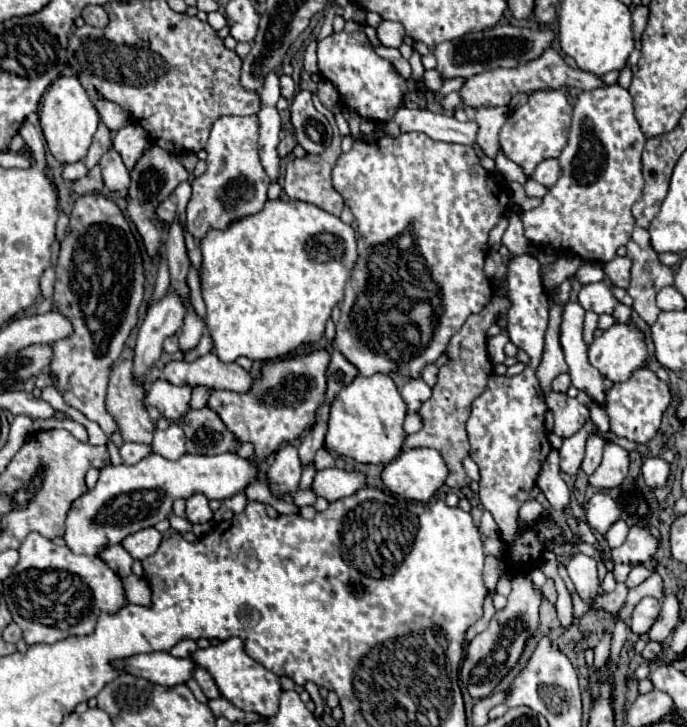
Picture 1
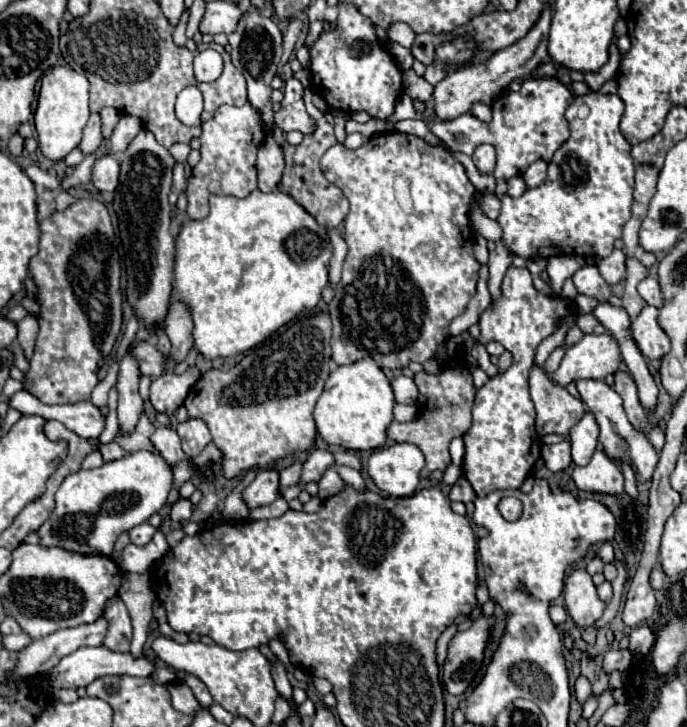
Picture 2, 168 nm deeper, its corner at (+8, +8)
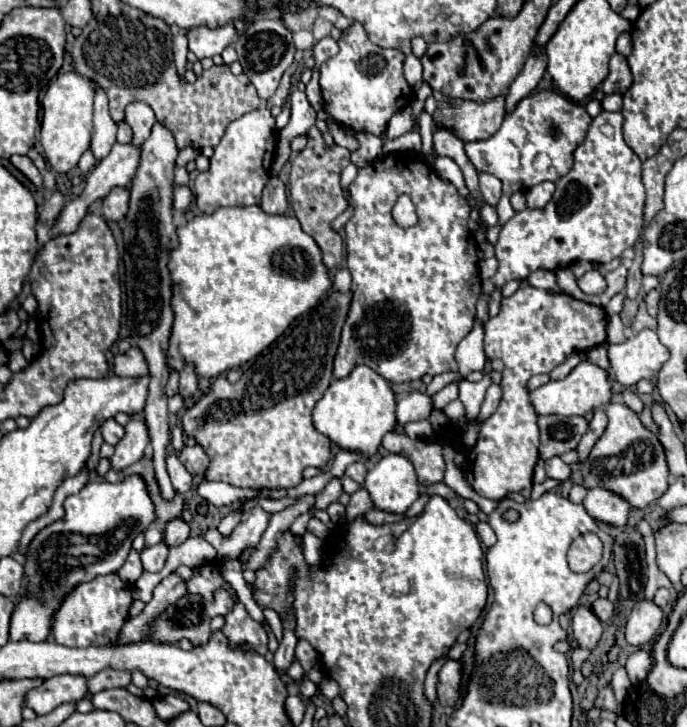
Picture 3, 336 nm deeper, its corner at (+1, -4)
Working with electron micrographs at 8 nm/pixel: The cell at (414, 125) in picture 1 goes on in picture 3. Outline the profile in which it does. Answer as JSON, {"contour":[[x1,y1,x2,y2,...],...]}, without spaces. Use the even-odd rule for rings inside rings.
{"contour":[[544,90,544,92,534,92,520,100,516,108,506,114,502,128,488,140,478,140,472,144,464,144,466,156,474,164,478,172,490,172,502,182,502,198,496,206,500,222,492,228,488,228,488,242,496,244,500,228,512,218,514,210,510,206,510,196,518,190,528,190,534,184,540,184,544,180,556,182,562,178,570,168,574,160,574,150,576,146,584,140,588,124,590,124,590,114,586,108,578,102,572,102,560,92,554,90],[540,156,540,168,536,168],[546,156,546,162,542,164,542,158]]}

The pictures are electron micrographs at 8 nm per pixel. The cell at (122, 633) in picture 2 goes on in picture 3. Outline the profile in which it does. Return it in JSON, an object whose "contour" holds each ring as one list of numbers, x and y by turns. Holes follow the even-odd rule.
{"contour":[[104,668,88,682,88,696,106,690,106,688,124,688,132,682,132,672,128,670,116,670,116,668]]}

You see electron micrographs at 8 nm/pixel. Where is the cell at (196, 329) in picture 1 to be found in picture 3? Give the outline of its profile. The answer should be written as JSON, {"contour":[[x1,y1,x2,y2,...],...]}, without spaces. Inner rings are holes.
{"contour":[[184,364,180,372,180,394,188,398,196,392,196,386,198,386,198,376,196,372,192,372,192,364]]}

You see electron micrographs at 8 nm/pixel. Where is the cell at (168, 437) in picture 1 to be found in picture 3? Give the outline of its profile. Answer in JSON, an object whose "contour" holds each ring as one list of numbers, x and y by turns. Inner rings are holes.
{"contour":[[168,454,166,464,168,464,168,474,170,474,174,490,186,494,192,488,192,474,184,468,184,464,180,462,180,458,176,454]]}

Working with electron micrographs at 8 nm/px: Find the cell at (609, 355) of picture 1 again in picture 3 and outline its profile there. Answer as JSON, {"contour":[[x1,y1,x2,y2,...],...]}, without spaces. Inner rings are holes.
{"contour":[[590,360,580,362,564,380,550,380,538,390,530,392,536,414,562,414,562,416,584,416,594,408,604,408,612,398,612,374]]}

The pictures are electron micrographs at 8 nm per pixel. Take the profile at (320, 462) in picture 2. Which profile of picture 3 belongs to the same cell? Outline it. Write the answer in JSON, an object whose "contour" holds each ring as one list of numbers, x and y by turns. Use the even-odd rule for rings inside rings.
{"contour":[[332,478,332,480,326,484,326,488,316,494,316,504,314,504,314,508,316,508,316,510,324,510,328,504,336,502,340,494,342,494,340,478]]}

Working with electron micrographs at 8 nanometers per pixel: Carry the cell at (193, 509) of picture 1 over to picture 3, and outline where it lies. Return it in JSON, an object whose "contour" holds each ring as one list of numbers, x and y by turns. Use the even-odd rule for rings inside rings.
{"contour":[[176,518,176,520,170,520,164,528,164,542,168,546,178,546,182,544,186,538,190,536,190,526,182,520,182,518]]}

